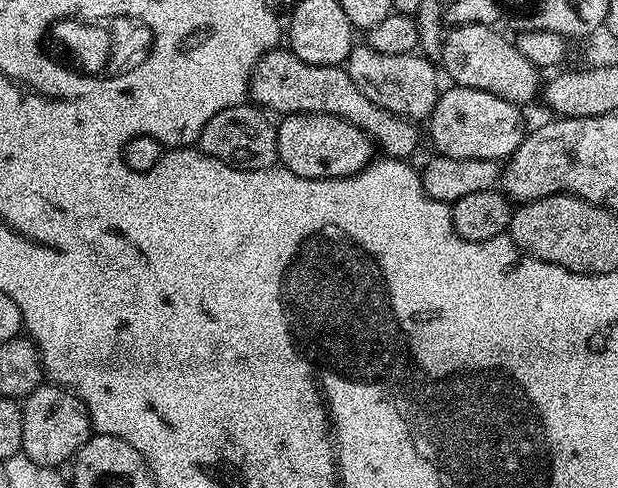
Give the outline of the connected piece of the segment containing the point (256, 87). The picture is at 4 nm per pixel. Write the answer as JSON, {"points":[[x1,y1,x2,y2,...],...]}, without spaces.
{"points":[[274,49,257,62,253,77,249,81,249,95,252,102,270,112,278,111,278,116,287,115,334,115,359,129,381,147,391,159,408,160,409,155,417,151,417,142,421,135,417,132,418,124,412,119,404,119,363,97,355,89,355,81,345,71,344,66,307,65,295,57,288,49]]}

